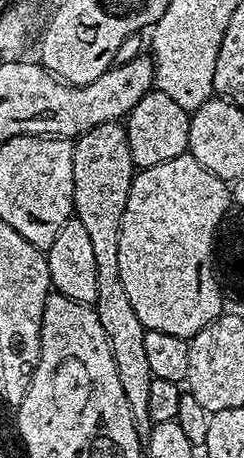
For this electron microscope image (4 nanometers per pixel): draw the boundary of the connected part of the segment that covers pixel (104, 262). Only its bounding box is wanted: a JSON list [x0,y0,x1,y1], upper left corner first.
[72,120,154,438]

